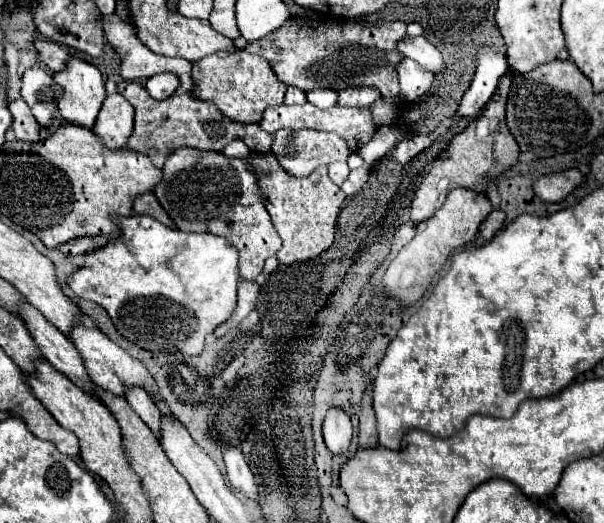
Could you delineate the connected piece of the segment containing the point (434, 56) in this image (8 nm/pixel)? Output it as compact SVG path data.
M422 35L400 39L398 51L402 57L410 57L410 59L418 61L422 67L426 67L432 73L438 73L444 69L444 61L442 61L440 51L432 43L428 43L428 39Z

